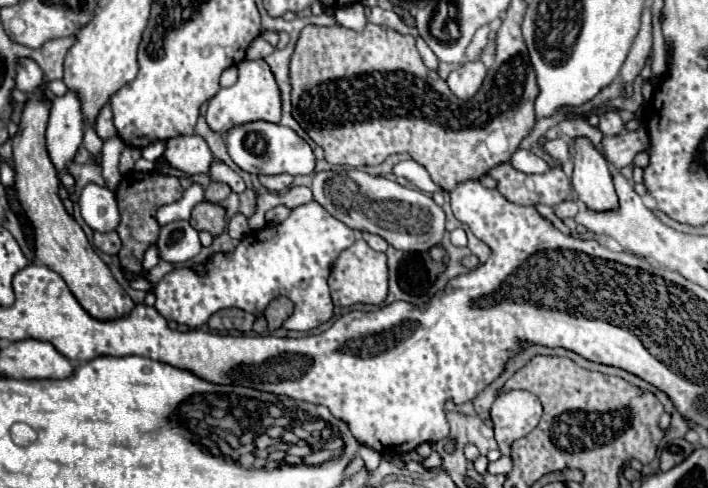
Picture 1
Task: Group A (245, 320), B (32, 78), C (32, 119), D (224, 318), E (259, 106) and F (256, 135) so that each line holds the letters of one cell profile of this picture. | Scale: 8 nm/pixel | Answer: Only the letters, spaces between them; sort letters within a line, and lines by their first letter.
A D
B
C
E
F

